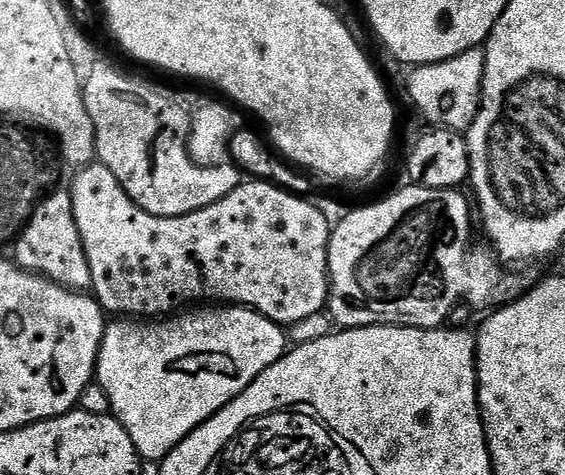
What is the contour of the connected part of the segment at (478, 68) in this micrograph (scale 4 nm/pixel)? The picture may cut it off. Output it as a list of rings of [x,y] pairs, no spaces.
[[[478,47],[434,65],[414,68],[409,77],[409,97],[433,127],[468,130],[481,110],[481,88],[485,79],[485,50]]]

